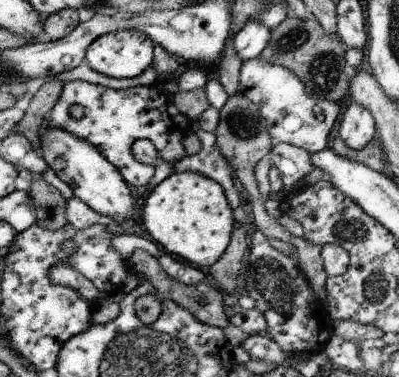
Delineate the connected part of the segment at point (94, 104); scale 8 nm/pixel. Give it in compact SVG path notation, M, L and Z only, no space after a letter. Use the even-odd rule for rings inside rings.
M84 80L66 82L45 125L68 130L92 142L121 171L126 183L134 187L146 187L154 175L154 164L142 165L132 155L132 143L140 137L150 137L159 156L168 163L176 163L188 155L183 143L188 131L187 121L175 106L174 97L154 85L117 90ZM72 104L84 107L84 117L79 121L68 112Z

